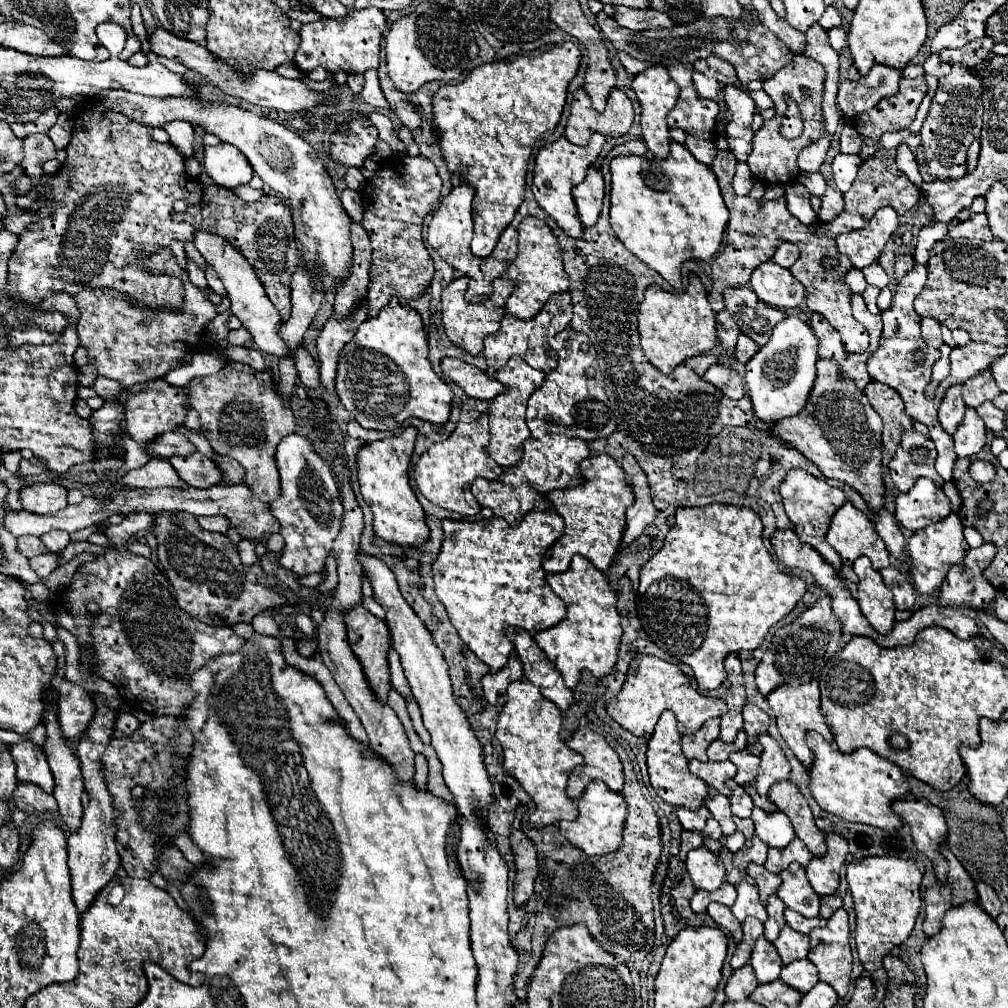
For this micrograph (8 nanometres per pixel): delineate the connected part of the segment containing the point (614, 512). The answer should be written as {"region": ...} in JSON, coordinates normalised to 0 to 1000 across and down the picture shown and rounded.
{"region":[[[584,452],[574,462],[578,478],[564,486],[547,486],[541,490],[551,504],[551,508],[559,514],[561,526],[557,534],[541,548],[539,565],[541,567],[559,567],[564,563],[564,558],[570,550],[582,554],[592,565],[600,567],[612,550],[616,530],[620,524],[620,506],[628,500],[628,488],[620,476],[618,464],[604,452]]]}

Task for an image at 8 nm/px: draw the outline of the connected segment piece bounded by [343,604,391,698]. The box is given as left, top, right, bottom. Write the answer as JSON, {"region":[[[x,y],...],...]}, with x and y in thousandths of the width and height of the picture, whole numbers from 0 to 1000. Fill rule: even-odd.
{"region":[[[354,599],[346,605],[346,609],[340,609],[346,639],[352,651],[356,653],[366,679],[374,688],[384,692],[386,687],[386,659],[384,659],[384,647],[386,647],[386,627],[378,613],[370,611],[360,599]]]}

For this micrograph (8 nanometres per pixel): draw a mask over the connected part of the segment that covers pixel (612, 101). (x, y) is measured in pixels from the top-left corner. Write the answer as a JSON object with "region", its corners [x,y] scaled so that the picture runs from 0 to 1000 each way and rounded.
{"region":[[[608,87],[602,97],[600,111],[592,111],[584,103],[566,105],[561,135],[564,141],[580,145],[588,131],[596,131],[598,135],[616,135],[622,133],[628,123],[628,105],[626,99],[614,87]]]}

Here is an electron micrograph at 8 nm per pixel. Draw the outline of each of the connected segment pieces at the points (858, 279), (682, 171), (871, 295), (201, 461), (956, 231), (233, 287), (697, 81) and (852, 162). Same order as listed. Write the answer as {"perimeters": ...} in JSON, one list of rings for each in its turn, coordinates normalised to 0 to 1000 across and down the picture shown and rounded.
{"perimeters":[[[[850,266],[840,268],[836,278],[838,278],[838,282],[842,284],[844,290],[852,290],[852,292],[856,290],[856,270],[854,268],[850,268]]],[[[666,139],[666,151],[662,157],[620,153],[606,159],[606,224],[622,248],[654,270],[668,286],[676,286],[676,262],[680,258],[703,258],[713,248],[721,218],[723,208],[713,190],[707,169],[689,159],[680,143]]],[[[860,284],[856,290],[856,296],[858,296],[864,312],[874,312],[874,306],[870,304],[870,294],[872,294],[872,286],[868,286],[868,284]]],[[[193,446],[188,452],[172,450],[168,458],[176,466],[180,476],[184,476],[191,484],[207,484],[219,476],[217,464],[211,460],[211,456],[199,452],[197,446]]],[[[967,212],[967,214],[963,214],[961,218],[951,220],[949,224],[943,226],[941,234],[943,234],[943,236],[957,234],[957,236],[985,238],[985,232],[983,232],[983,228],[981,228],[981,220],[979,220],[979,214],[977,214],[977,212]]],[[[195,228],[191,234],[191,240],[195,244],[195,248],[199,250],[199,254],[213,266],[213,270],[217,272],[219,280],[223,282],[225,294],[229,298],[229,310],[241,319],[241,323],[249,329],[253,341],[257,347],[265,349],[265,351],[273,351],[273,353],[285,353],[289,351],[287,345],[283,343],[283,339],[277,335],[277,323],[279,323],[279,315],[273,308],[273,304],[269,302],[269,298],[265,296],[255,272],[251,270],[251,264],[247,262],[247,258],[243,258],[239,254],[239,250],[221,234],[215,234],[211,230],[205,228]]],[[[688,71],[688,83],[689,83],[689,89],[695,97],[705,97],[705,99],[711,99],[713,97],[713,91],[715,91],[715,83],[707,77],[701,77],[693,71]]],[[[830,153],[828,159],[824,161],[826,170],[826,178],[832,190],[838,192],[838,188],[842,188],[842,185],[846,183],[848,175],[850,175],[850,167],[856,159],[852,157],[852,153]]]]}

